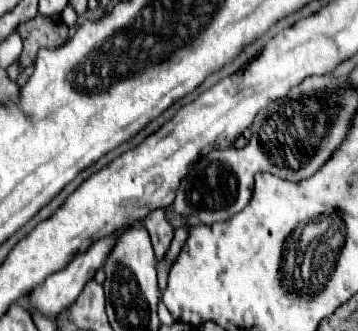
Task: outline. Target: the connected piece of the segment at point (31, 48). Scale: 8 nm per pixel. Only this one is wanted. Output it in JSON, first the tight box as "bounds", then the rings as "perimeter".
{"bounds":[17,16,67,70],"perimeter":[[[37,16],[21,26],[17,34],[23,40],[23,54],[19,58],[21,70],[27,68],[35,58],[39,48],[59,48],[67,40],[67,24],[61,16]]]}

